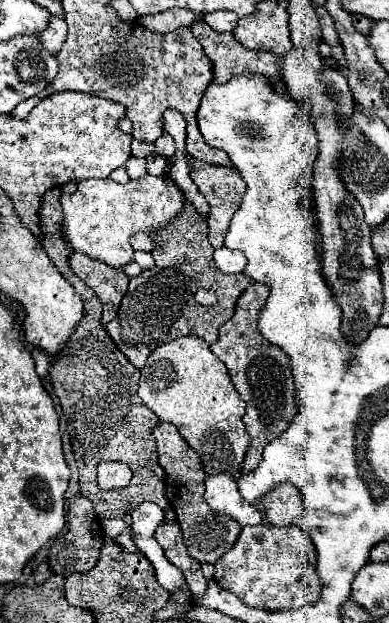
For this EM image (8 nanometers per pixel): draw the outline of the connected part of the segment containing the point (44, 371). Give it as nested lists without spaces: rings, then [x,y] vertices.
[[[33,348],[33,358],[35,358],[35,370],[39,374],[41,380],[45,380],[49,376],[49,360],[47,360],[47,354],[39,352],[37,348]]]

